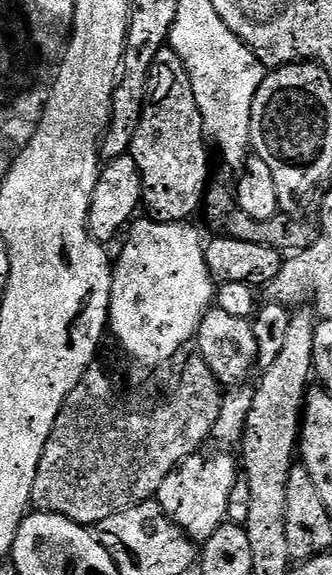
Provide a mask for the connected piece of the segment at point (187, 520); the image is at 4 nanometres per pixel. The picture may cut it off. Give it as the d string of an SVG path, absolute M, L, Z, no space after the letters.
M197 452L189 458L184 458L162 480L162 488L158 488L155 501L166 512L166 516L177 526L193 543L202 544L218 532L220 525L228 517L230 504L230 488L238 480L238 462L231 458L231 453L204 454Z

